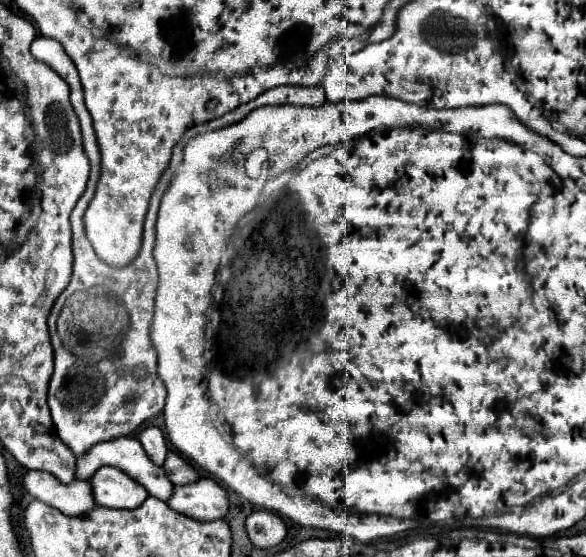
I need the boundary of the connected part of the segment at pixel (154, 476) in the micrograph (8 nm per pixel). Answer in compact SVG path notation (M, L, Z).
M124 436L124 438L114 438L114 440L108 440L108 442L100 442L96 446L92 446L76 464L76 478L80 480L88 480L98 468L102 466L116 466L120 470L124 470L128 476L132 476L136 482L140 482L150 496L158 498L158 500L168 500L170 494L174 492L174 484L166 478L164 470L156 464L152 464L148 460L148 456L144 454L144 448L140 446L140 442L136 438L130 438L130 436Z

